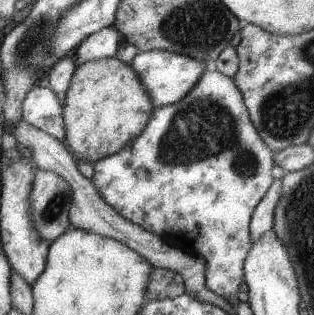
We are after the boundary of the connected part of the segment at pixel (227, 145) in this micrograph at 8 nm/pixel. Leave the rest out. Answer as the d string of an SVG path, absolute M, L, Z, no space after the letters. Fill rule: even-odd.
M206 70L196 81L196 84L190 89L190 92L184 98L177 100L169 105L156 107L147 123L144 125L142 132L131 143L124 145L118 152L97 160L93 165L93 175L91 183L96 187L102 200L109 204L122 218L131 221L135 225L142 227L144 230L159 236L168 244L182 248L184 252L202 256L204 262L204 282L205 287L219 297L225 299L228 296L235 296L235 292L240 286L243 279L243 262L251 247L249 237L249 222L252 211L256 204L262 200L270 184L277 173L273 154L271 150L261 141L256 132L256 128L250 122L248 111L243 103L243 98L235 82L227 76L220 74L216 70Z

